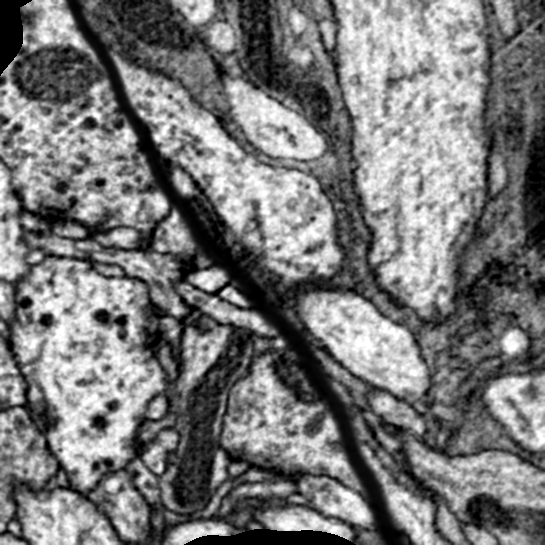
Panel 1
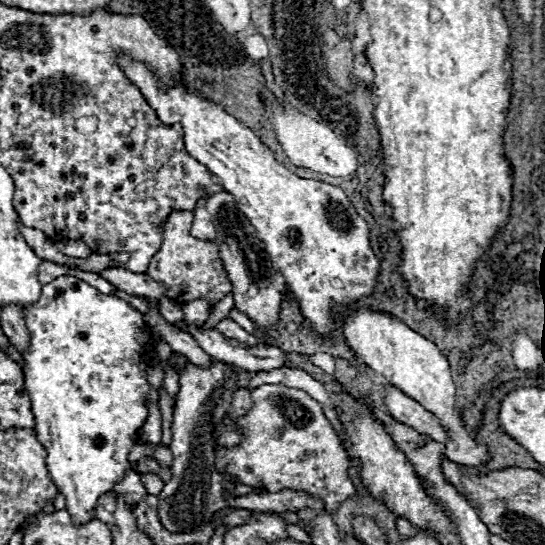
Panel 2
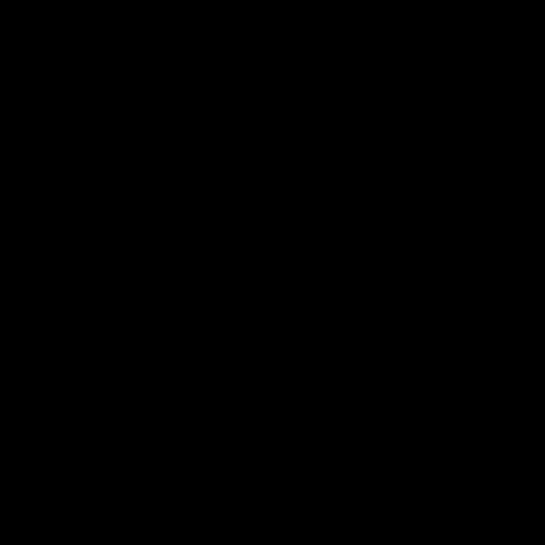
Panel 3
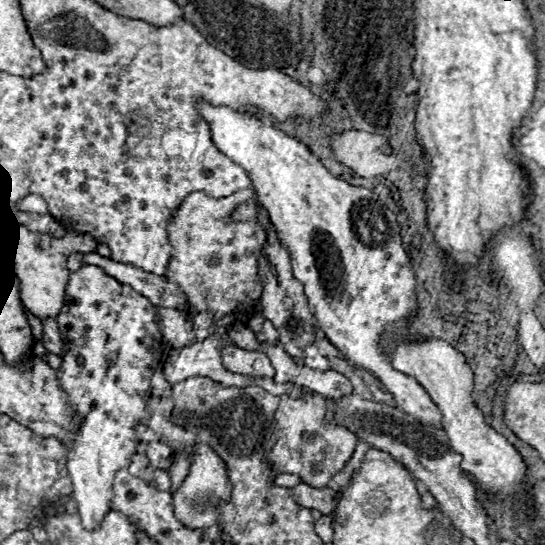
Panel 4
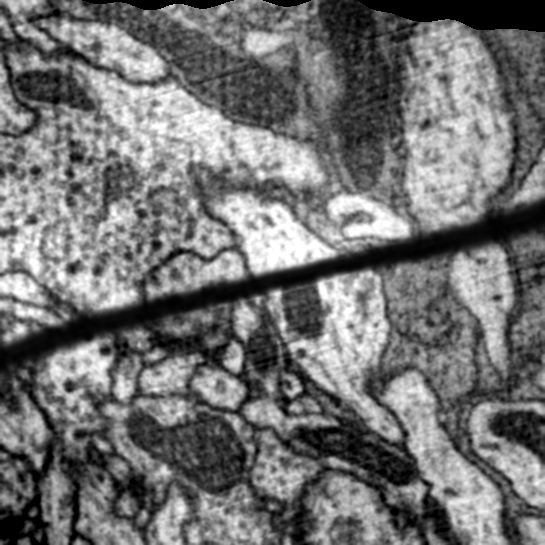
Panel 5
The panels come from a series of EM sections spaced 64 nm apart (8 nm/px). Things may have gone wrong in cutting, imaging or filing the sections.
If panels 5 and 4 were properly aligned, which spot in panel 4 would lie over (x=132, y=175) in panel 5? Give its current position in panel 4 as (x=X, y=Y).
(x=153, y=119)

